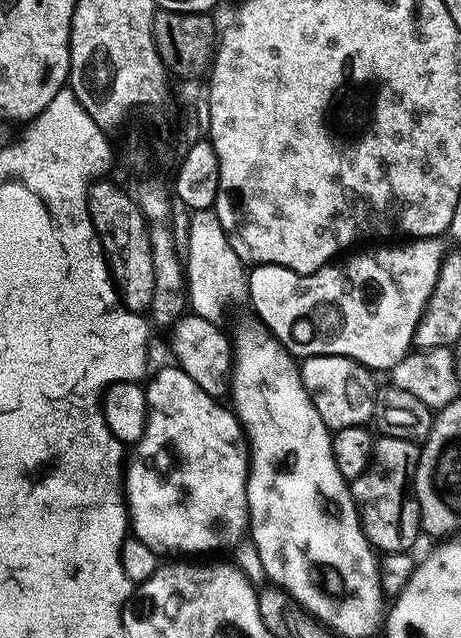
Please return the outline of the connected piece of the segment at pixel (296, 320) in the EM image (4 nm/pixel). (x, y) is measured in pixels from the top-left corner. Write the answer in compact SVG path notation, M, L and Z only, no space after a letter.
M438 238L403 243L403 246L387 245L390 246L387 250L370 250L367 254L351 253L346 256L351 258L343 257L311 274L297 274L283 266L254 266L248 274L250 302L258 314L290 314L291 324L302 326L304 337L314 338L313 353L344 356L356 360L371 372L389 372L403 356L411 353L418 321L426 311L426 302L432 296L444 257Z

